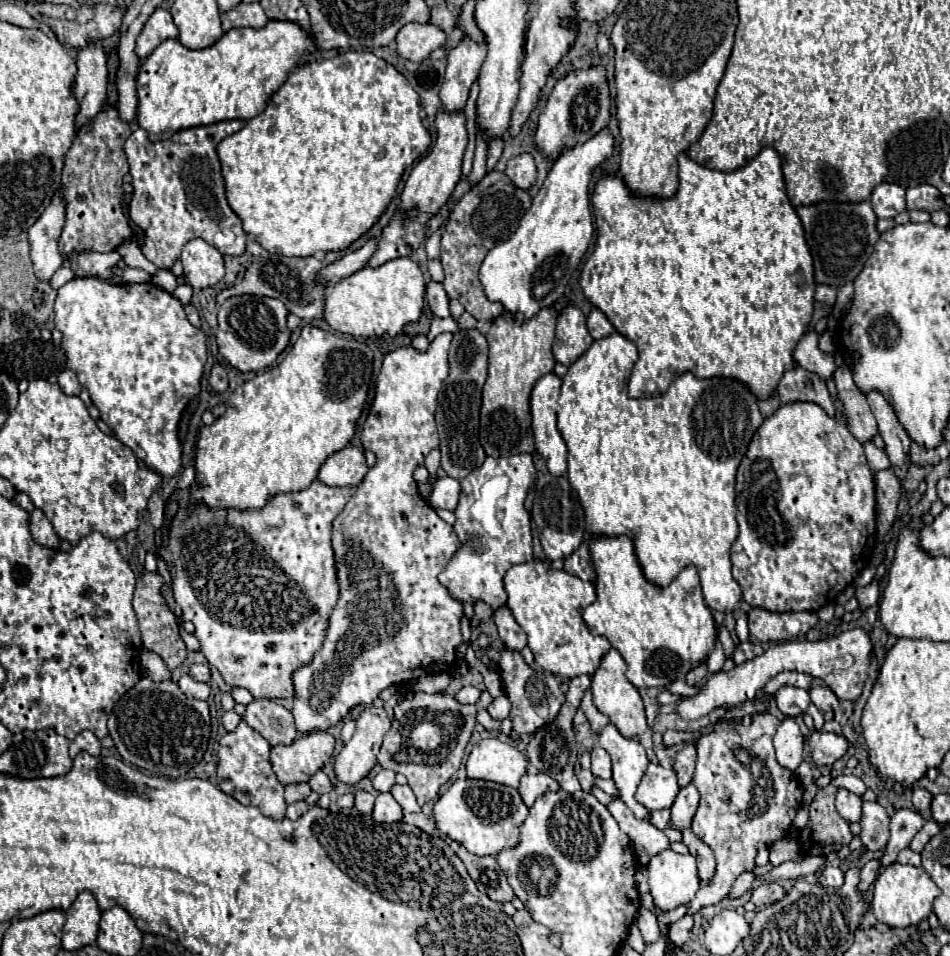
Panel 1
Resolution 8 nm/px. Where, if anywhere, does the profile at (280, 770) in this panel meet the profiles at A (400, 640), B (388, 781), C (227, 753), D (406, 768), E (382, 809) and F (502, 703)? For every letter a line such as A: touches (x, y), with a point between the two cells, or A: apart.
A: touches (313, 730)
B: apart
C: touches (272, 768)
D: apart
E: apart
F: apart

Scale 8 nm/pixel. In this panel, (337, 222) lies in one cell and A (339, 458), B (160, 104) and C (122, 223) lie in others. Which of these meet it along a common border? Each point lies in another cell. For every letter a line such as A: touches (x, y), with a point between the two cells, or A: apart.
A: apart
B: touches (273, 93)
C: apart

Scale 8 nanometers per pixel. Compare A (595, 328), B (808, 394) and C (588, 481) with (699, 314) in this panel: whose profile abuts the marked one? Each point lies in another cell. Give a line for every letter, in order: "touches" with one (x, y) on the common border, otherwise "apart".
A: touches (606, 316)
B: touches (782, 376)
C: touches (677, 376)

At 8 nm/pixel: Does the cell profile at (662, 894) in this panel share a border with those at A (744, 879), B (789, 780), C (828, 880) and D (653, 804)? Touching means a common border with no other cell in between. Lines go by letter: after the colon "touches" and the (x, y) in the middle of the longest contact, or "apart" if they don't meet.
A: apart
B: touches (694, 895)
C: apart
D: apart

